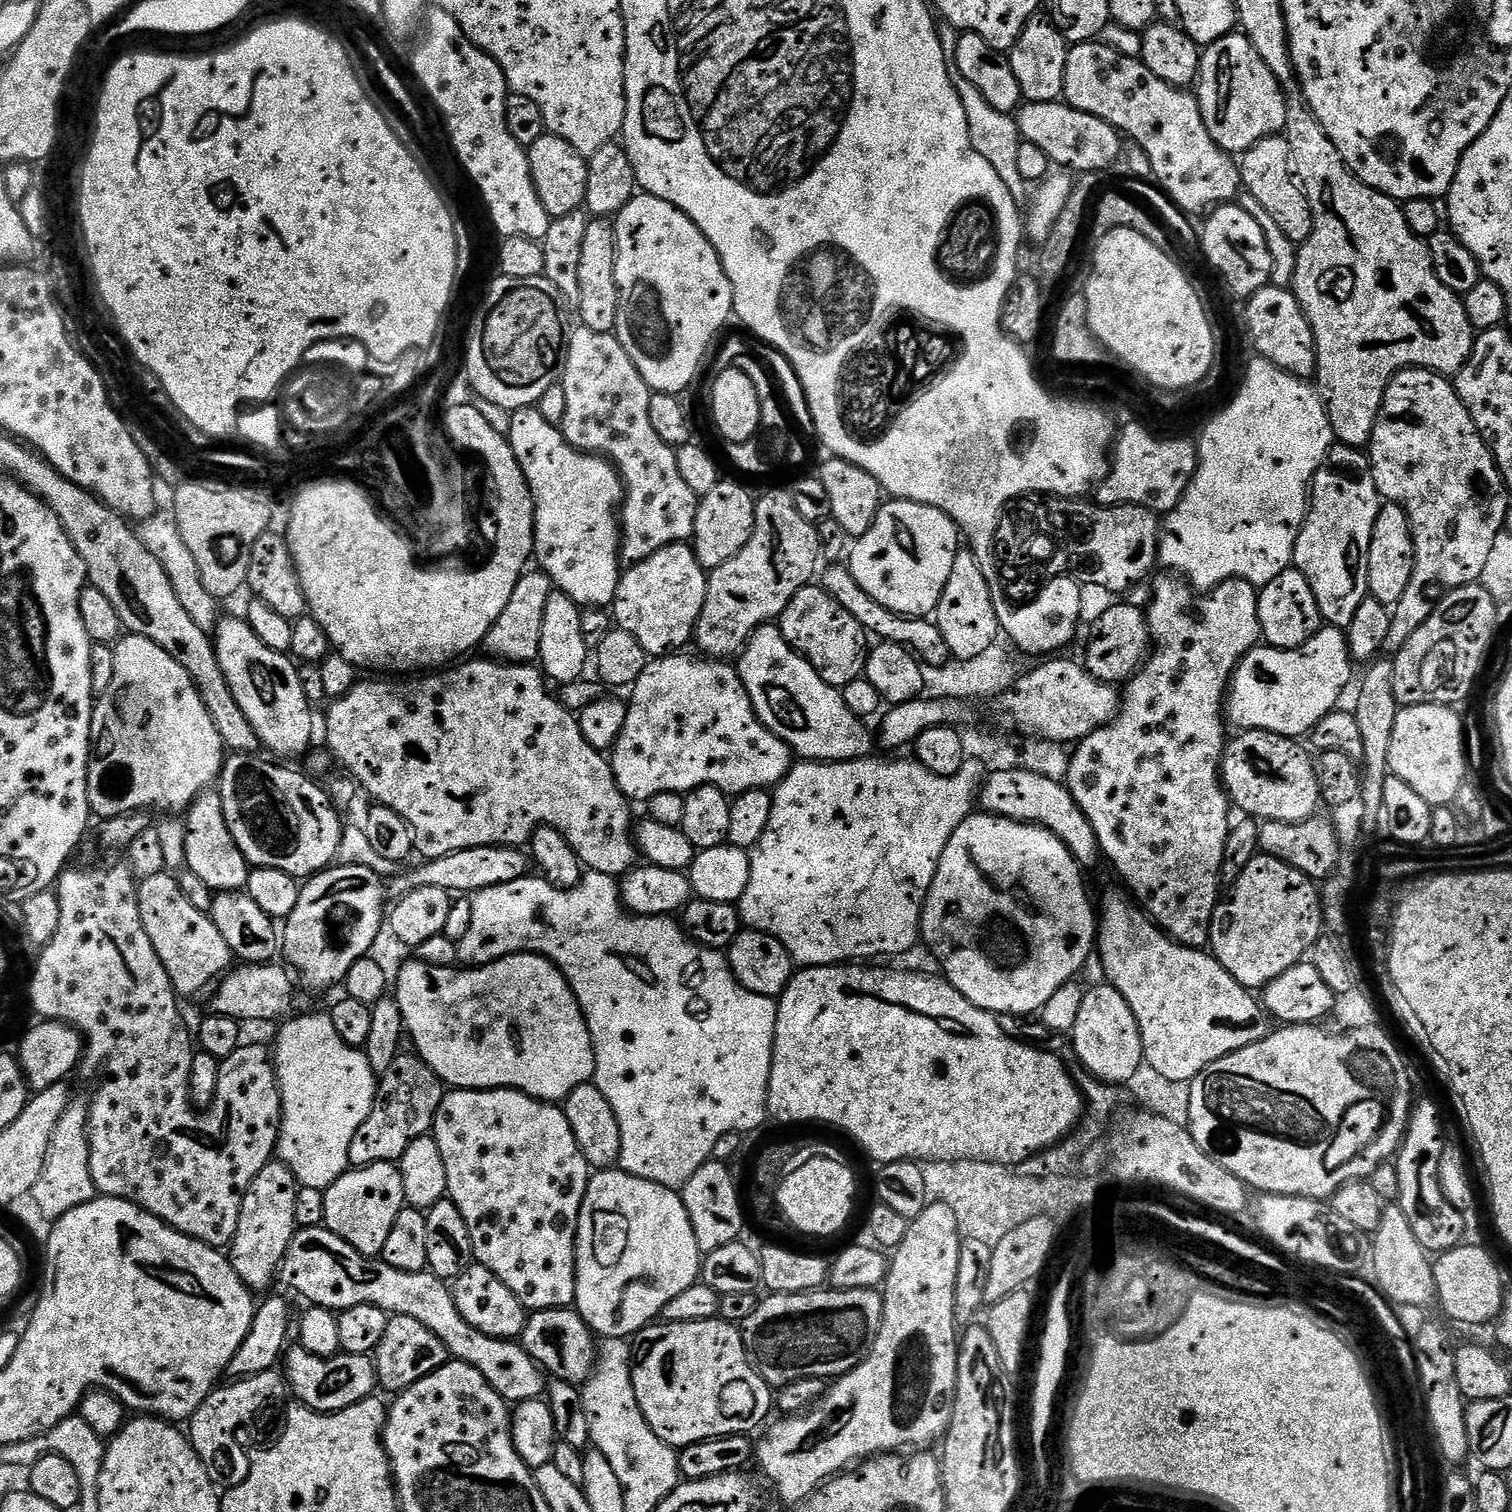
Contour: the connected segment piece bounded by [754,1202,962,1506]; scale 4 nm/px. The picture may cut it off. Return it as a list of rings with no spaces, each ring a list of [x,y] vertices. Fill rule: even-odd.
[[[929,1202],[922,1210],[922,1214],[911,1221],[906,1230],[906,1238],[891,1253],[888,1266],[888,1277],[882,1285],[884,1298],[884,1313],[880,1316],[880,1329],[876,1335],[876,1341],[857,1368],[850,1370],[845,1376],[833,1379],[827,1392],[807,1410],[797,1415],[785,1415],[780,1421],[761,1438],[760,1444],[754,1448],[754,1464],[764,1471],[766,1479],[772,1483],[774,1491],[780,1495],[780,1500],[789,1506],[801,1504],[808,1497],[813,1496],[821,1484],[827,1484],[833,1476],[843,1473],[849,1466],[857,1462],[863,1462],[873,1456],[881,1454],[896,1454],[900,1448],[912,1448],[908,1450],[924,1450],[935,1442],[943,1441],[952,1417],[952,1407],[956,1397],[956,1354],[958,1351],[958,1325],[956,1323],[956,1311],[954,1310],[954,1282],[958,1278],[958,1250],[960,1249],[961,1234],[958,1230],[958,1218],[954,1218],[954,1210],[945,1204]]]

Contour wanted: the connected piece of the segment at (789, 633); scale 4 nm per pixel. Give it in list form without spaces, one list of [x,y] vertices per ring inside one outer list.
[[[809,586],[798,590],[794,598],[786,606],[786,610],[778,618],[780,633],[786,642],[826,682],[831,688],[847,689],[847,684],[852,684],[856,679],[864,676],[864,667],[868,661],[870,651],[869,633],[860,627],[858,618],[852,617],[830,594],[820,586]]]

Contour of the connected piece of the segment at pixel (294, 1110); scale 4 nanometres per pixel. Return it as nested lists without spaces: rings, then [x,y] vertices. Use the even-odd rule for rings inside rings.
[[[293,1015],[291,1019],[284,1022],[289,1022],[289,1024],[281,1023],[279,1025],[279,1027],[281,1026],[280,1033],[276,1036],[276,1048],[274,1047],[276,1081],[280,1083],[280,1137],[276,1143],[276,1156],[294,1174],[297,1185],[306,1188],[325,1189],[329,1188],[342,1173],[349,1171],[348,1151],[350,1150],[350,1142],[354,1138],[354,1134],[358,1134],[358,1126],[362,1126],[362,1122],[366,1122],[368,1112],[374,1106],[378,1073],[370,1066],[367,1056],[364,1055],[361,1049],[352,1048],[346,1042],[342,1042],[342,1038],[338,1038],[338,1030],[334,1030],[334,1022],[332,1021],[331,1015],[295,1016]]]

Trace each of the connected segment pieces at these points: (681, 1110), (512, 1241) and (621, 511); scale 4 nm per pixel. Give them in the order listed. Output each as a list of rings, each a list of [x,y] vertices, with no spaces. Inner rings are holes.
[[[585,871],[580,877],[580,884],[573,888],[556,888],[549,880],[536,874],[518,878],[514,882],[506,882],[502,886],[487,888],[481,892],[471,893],[472,928],[466,930],[466,938],[456,945],[456,955],[461,965],[469,968],[480,968],[503,956],[513,956],[519,952],[537,952],[558,966],[558,970],[566,978],[566,982],[574,990],[578,998],[578,1006],[586,1018],[586,1026],[590,1028],[590,1038],[594,1046],[596,1059],[596,1075],[594,1083],[602,1094],[606,1094],[606,1102],[610,1102],[610,1110],[614,1110],[614,1118],[618,1118],[618,1130],[622,1130],[622,1150],[619,1167],[623,1171],[634,1174],[638,1178],[648,1180],[658,1186],[666,1186],[677,1190],[683,1189],[686,1182],[703,1164],[713,1159],[714,1142],[722,1134],[737,1132],[748,1134],[760,1128],[768,1114],[768,1083],[772,1069],[772,1051],[776,1037],[775,999],[754,994],[746,990],[736,981],[728,965],[728,957],[723,951],[715,948],[703,948],[684,933],[683,927],[671,915],[638,916],[629,914],[621,905],[620,885],[617,877]]]
[[[458,1088],[445,1091],[444,1101],[438,1106],[436,1121],[432,1124],[431,1135],[436,1137],[438,1150],[442,1150],[442,1162],[446,1162],[446,1182],[448,1183],[447,1199],[462,1210],[466,1218],[466,1230],[470,1230],[472,1255],[475,1263],[486,1266],[503,1284],[522,1302],[526,1310],[541,1312],[551,1308],[572,1308],[576,1303],[576,1231],[578,1218],[582,1210],[584,1195],[588,1189],[590,1169],[578,1142],[574,1142],[574,1130],[566,1122],[563,1107],[546,1100],[535,1100],[524,1092],[515,1092],[512,1088]]]
[[[583,326],[571,329],[564,354],[562,383],[566,394],[566,414],[562,425],[566,442],[570,442],[570,446],[579,452],[599,454],[611,460],[624,481],[624,499],[618,509],[621,561],[631,566],[650,558],[650,554],[658,554],[658,550],[666,546],[691,541],[700,497],[682,479],[676,449],[658,438],[650,422],[650,398],[653,391],[642,374],[638,374],[638,366],[634,366],[620,339],[611,332],[599,332]]]

